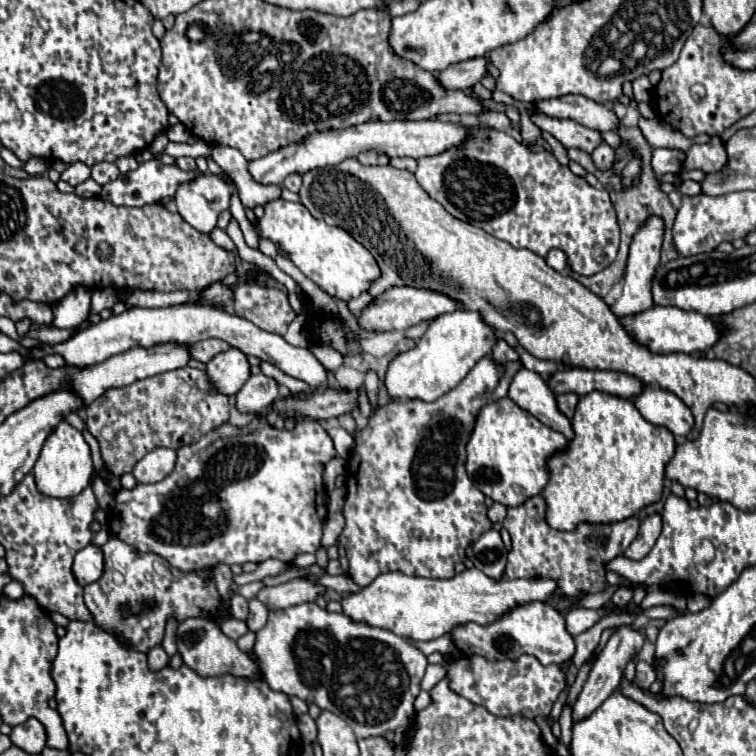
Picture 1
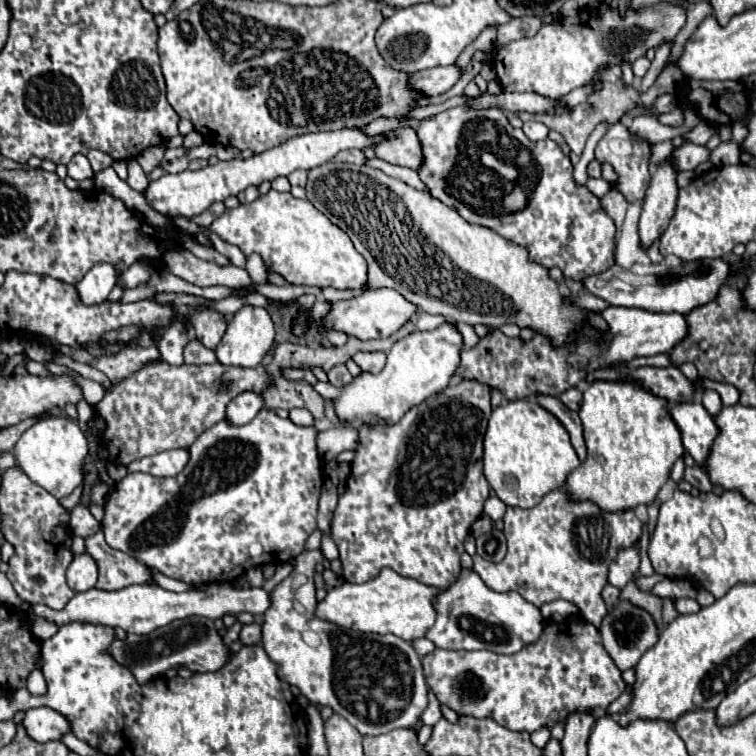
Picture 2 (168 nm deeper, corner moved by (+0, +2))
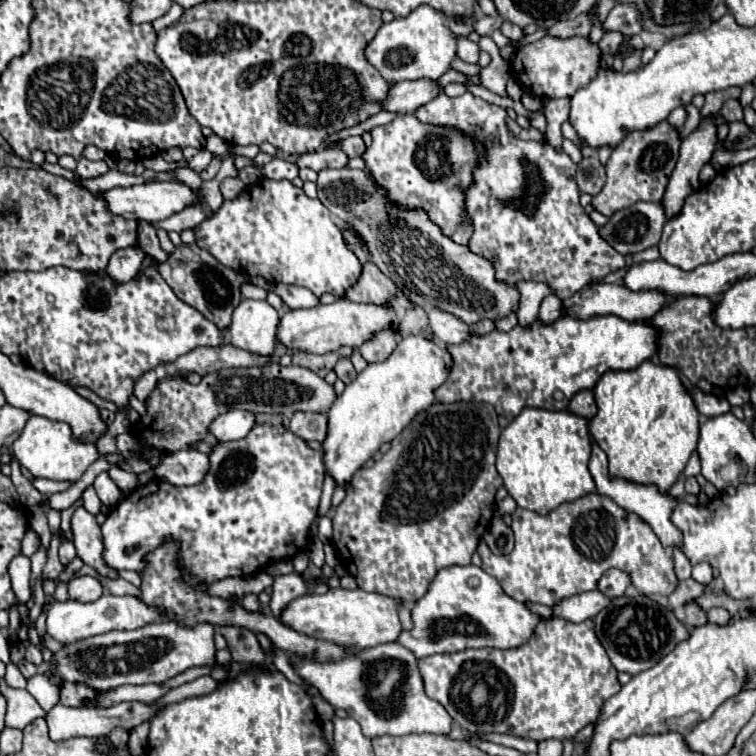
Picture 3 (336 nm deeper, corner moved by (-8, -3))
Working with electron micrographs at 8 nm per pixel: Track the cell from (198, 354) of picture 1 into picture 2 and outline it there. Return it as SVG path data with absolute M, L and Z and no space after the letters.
M188 309L196 339L202 341L208 349L216 349L222 341L222 333L226 331L226 321L220 313L210 309Z

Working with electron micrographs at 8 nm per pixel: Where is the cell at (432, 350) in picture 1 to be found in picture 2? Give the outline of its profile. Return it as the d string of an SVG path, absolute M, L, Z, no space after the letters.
M444 323L434 331L414 331L412 335L394 343L394 347L388 353L386 365L378 375L360 375L356 377L356 385L352 383L342 389L318 381L314 389L322 397L334 401L336 415L346 423L362 419L366 423L380 421L392 425L398 423L408 409L420 405L422 401L426 401L426 397L440 393L442 389L448 387L450 377L458 369L462 349L464 349L462 333L452 323Z

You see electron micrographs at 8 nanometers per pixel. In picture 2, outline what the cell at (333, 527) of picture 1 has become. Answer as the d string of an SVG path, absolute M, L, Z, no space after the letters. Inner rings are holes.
M320 549L302 551L296 557L296 569L272 591L272 605L264 613L262 621L262 647L268 657L278 663L278 679L286 681L300 689L300 693L312 705L330 705L334 713L342 715L352 723L362 735L382 735L398 727L412 727L418 723L420 713L428 705L428 689L422 673L422 659L414 651L410 641L388 635L358 633L354 629L342 629L330 621L322 621L314 615L316 609L316 587L314 587L314 567L324 561ZM304 575L304 581L298 583L296 577Z

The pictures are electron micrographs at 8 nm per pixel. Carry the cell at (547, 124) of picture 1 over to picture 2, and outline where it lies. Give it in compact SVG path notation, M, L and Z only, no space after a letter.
M614 123L606 135L598 141L596 145L596 159L610 163L616 173L618 173L618 181L612 183L612 187L616 187L618 191L624 193L626 201L634 201L634 199L642 199L646 195L648 183L650 183L650 173L648 173L648 159L650 159L650 145L634 135L628 133L628 129L622 123Z

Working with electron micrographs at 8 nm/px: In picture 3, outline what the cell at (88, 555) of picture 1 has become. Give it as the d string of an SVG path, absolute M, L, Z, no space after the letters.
M82 576L68 582L68 596L76 602L94 602L102 594L104 594L102 584L92 576Z

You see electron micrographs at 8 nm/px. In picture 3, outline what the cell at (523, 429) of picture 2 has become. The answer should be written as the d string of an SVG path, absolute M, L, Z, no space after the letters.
M578 392L570 400L568 410L552 412L542 408L524 408L520 416L516 416L502 430L496 466L508 494L516 500L520 508L548 514L564 502L572 502L596 492L592 474L588 470L588 460L592 454L588 420L592 420L598 412L594 392Z

